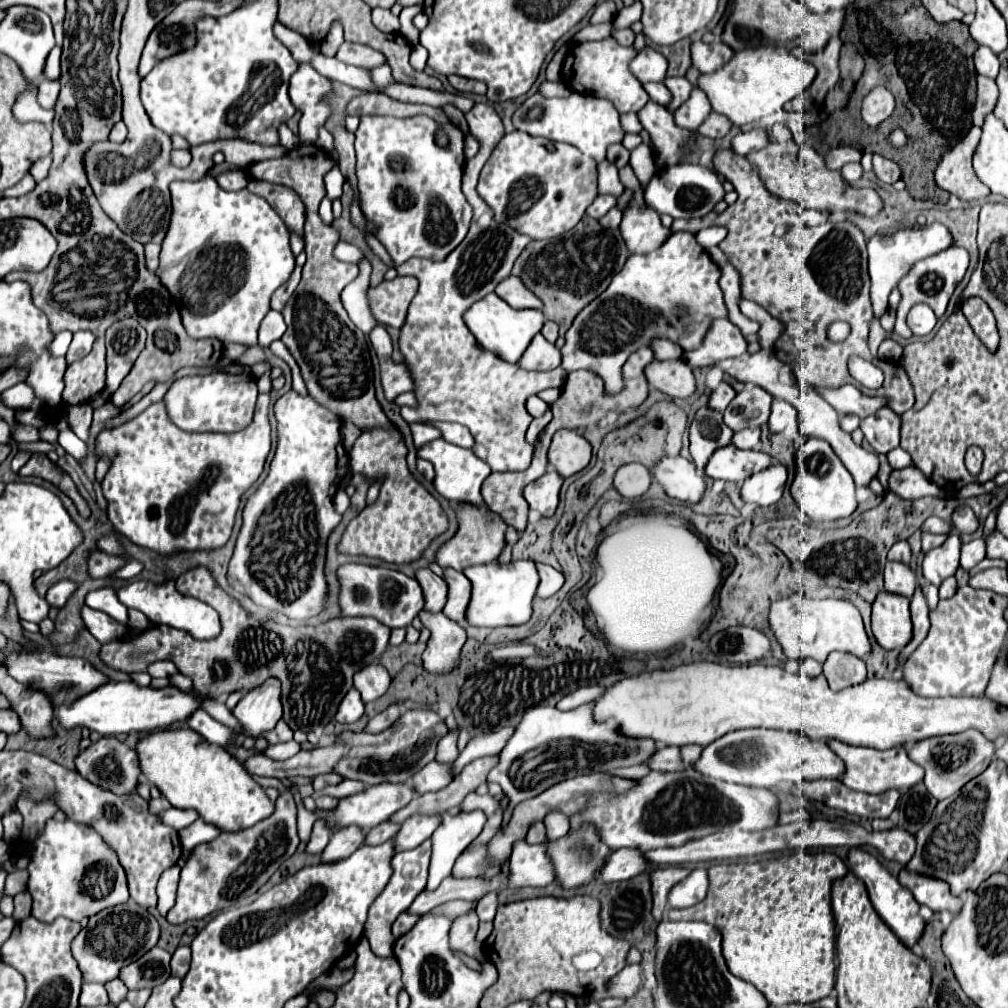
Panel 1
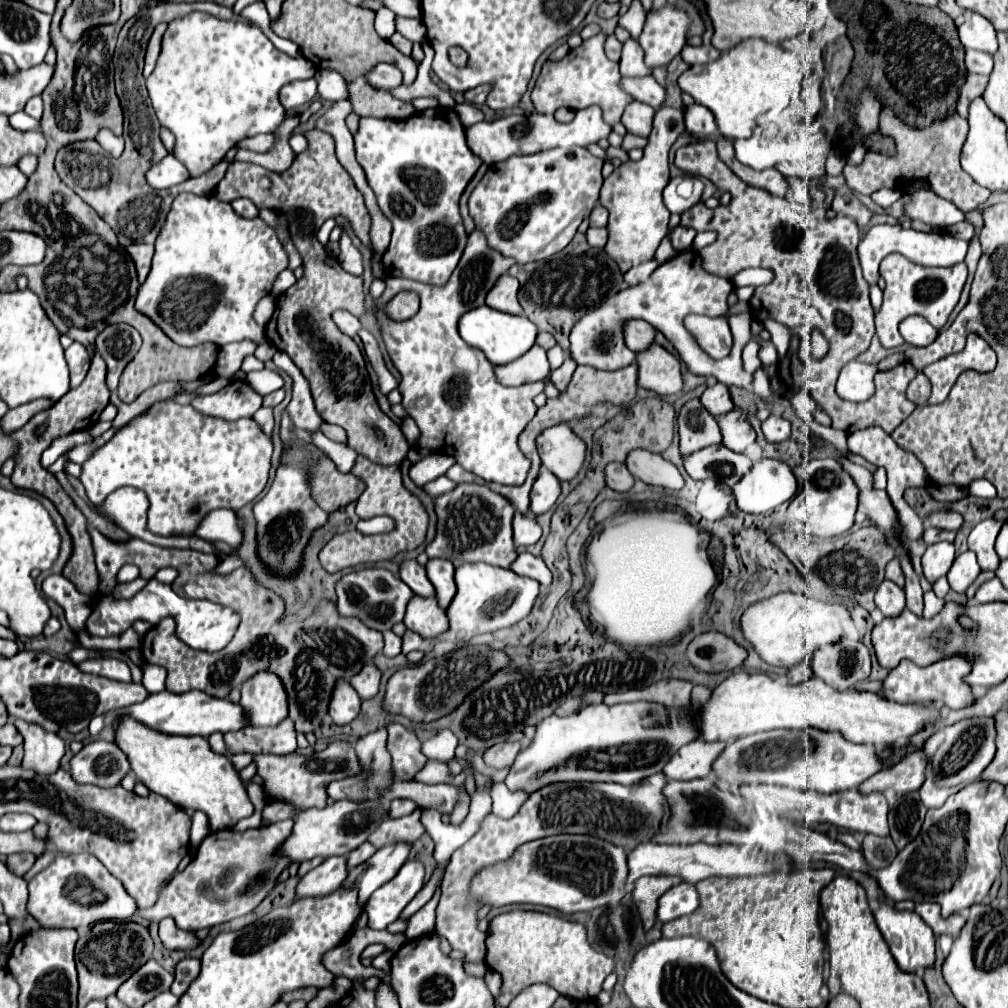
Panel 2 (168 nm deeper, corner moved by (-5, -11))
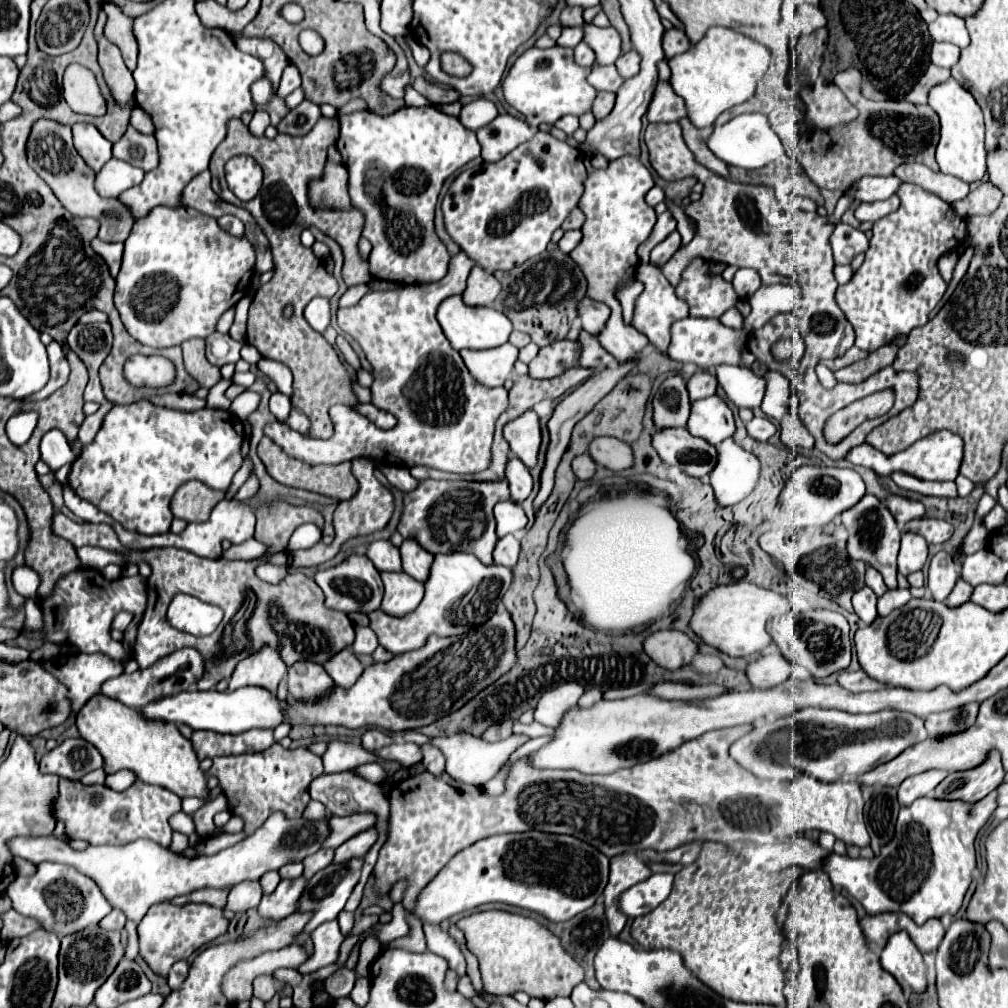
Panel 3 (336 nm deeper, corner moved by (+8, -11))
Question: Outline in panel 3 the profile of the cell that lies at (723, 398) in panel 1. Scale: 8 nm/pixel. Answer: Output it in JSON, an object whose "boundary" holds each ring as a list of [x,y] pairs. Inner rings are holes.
{"boundary":[[[699,372],[699,374],[691,376],[691,380],[687,382],[687,390],[689,390],[691,402],[715,396],[715,392],[717,392],[717,378],[713,374],[709,374],[709,372]]]}

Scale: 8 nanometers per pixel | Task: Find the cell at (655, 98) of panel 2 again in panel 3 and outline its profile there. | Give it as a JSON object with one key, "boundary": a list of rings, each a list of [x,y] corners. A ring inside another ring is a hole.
{"boundary":[[[599,64],[593,66],[593,70],[591,70],[591,74],[589,74],[587,80],[593,84],[593,88],[605,90],[605,92],[613,92],[613,94],[617,94],[617,90],[625,82],[619,76],[619,72],[617,72],[615,66],[599,66]]]}

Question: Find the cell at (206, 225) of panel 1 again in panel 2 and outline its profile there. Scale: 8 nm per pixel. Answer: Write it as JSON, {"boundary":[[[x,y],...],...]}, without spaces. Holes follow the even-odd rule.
{"boundary":[[[180,194],[176,196],[168,216],[166,216],[166,222],[164,222],[164,228],[160,228],[160,236],[156,238],[156,244],[154,244],[154,256],[152,256],[152,268],[148,272],[148,280],[138,288],[138,296],[136,296],[136,304],[134,308],[140,310],[140,314],[148,316],[164,334],[172,336],[172,340],[180,346],[196,346],[196,344],[202,344],[202,342],[214,342],[218,346],[224,346],[228,342],[236,342],[236,340],[244,340],[244,338],[250,338],[250,340],[256,340],[258,344],[264,342],[264,328],[260,328],[254,320],[252,320],[252,312],[258,304],[260,298],[264,298],[266,294],[270,294],[270,288],[274,284],[274,280],[278,278],[278,274],[282,270],[286,270],[288,266],[288,256],[280,244],[280,240],[276,238],[276,232],[274,228],[266,226],[260,218],[254,218],[254,220],[246,220],[242,216],[238,216],[230,204],[226,202],[220,202],[216,200],[214,196],[196,196],[196,194]]]}

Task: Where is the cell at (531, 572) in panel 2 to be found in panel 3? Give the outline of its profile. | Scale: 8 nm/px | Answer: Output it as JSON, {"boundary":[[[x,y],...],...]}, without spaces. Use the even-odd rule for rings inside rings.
{"boundary":[[[509,534],[509,536],[501,538],[499,544],[495,546],[493,558],[495,558],[495,564],[499,564],[499,566],[515,568],[519,562],[519,554],[521,554],[521,542],[517,540],[517,536]]]}

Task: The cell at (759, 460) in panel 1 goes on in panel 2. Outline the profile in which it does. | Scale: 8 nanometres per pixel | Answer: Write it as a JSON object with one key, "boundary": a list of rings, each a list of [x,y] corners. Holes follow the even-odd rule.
{"boundary":[[[714,444],[694,452],[692,456],[682,456],[684,470],[696,480],[712,478],[726,486],[734,486],[752,466],[752,460],[744,454],[736,454],[722,444]]]}

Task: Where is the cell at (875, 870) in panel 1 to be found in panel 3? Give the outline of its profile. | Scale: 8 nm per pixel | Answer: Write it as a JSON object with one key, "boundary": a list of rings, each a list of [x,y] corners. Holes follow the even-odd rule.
{"boundary":[[[903,930],[889,936],[887,946],[881,952],[881,966],[893,974],[903,988],[909,986],[913,992],[923,992],[927,986],[927,966],[923,956]]]}

